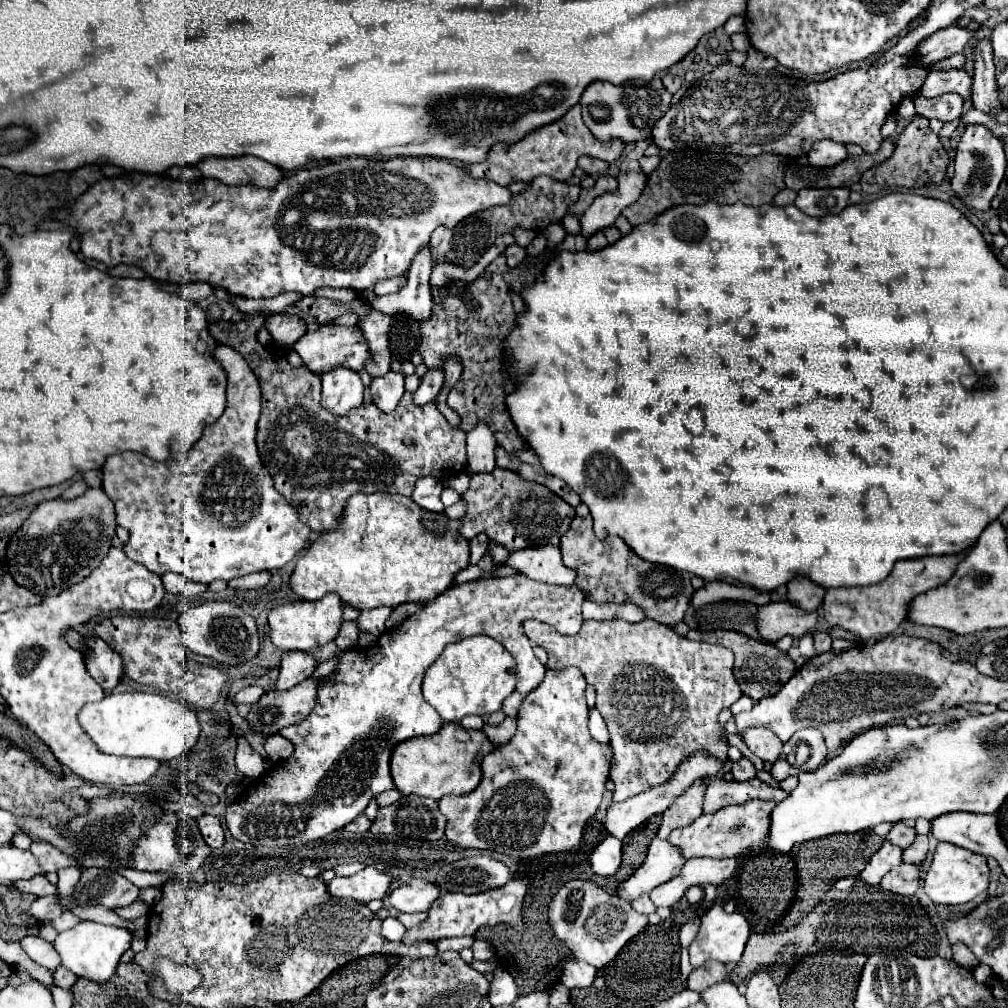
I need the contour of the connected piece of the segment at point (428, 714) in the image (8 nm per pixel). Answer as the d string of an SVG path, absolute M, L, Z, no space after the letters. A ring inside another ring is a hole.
M521 573L509 577L485 577L449 587L437 599L425 603L419 613L407 617L397 629L385 631L373 647L355 647L351 651L337 653L335 669L317 687L317 701L311 713L301 723L279 731L295 745L293 755L279 763L279 767L273 767L259 783L245 789L245 795L227 807L227 829L237 841L265 847L303 845L343 829L365 811L373 797L395 789L393 777L389 773L389 761L395 745L417 735L433 735L443 727L441 717L437 717L431 705L423 699L421 681L427 667L439 657L445 645L457 643L471 635L489 635L497 639L515 657L517 691L527 695L543 681L545 667L533 655L533 647L523 633L523 623L527 619L537 619L549 623L555 629L561 629L563 635L575 635L583 623L583 601L585 595L575 585L549 585L529 579Z

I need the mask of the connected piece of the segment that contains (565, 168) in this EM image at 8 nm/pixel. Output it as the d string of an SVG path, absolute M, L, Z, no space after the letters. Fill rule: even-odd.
M575 105L559 121L535 129L531 135L525 135L513 145L493 145L483 163L473 163L473 173L469 175L473 175L475 179L487 177L505 187L515 181L533 181L539 175L549 175L553 179L565 181L577 169L579 157L589 155L613 163L621 157L623 149L623 141L597 141L597 137L593 137L593 133L581 119L581 105Z

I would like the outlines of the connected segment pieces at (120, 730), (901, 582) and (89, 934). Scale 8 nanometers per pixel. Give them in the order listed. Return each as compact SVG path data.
M139 691L111 693L99 703L85 705L79 711L79 723L103 753L125 757L153 757L157 761L181 757L197 743L201 731L197 713L193 709L165 695Z
M965 553L963 555L959 555L959 557L923 557L923 559L911 559L911 561L899 561L897 565L895 565L895 569L889 573L889 577L887 579L883 579L881 583L875 583L875 585L867 585L867 587L839 587L839 589L827 589L827 593L825 593L825 601L823 601L823 619L831 625L831 627L841 627L841 629L845 629L845 631L849 631L849 633L853 633L853 637L857 639L857 641L869 641L869 639L881 639L881 637L887 637L889 633L893 633L901 623L903 623L903 617L907 617L907 603L915 597L915 595L921 595L921 593L925 593L927 589L933 589L933 587L937 587L937 585L941 585L941 583L945 583L947 579L951 579L951 575L953 575L953 571L957 569L957 563L961 561L965 557Z
M83 921L79 925L75 925L73 929L59 933L57 939L53 941L53 947L59 953L61 965L65 969L75 973L77 977L105 983L117 971L121 955L131 947L131 933L127 929L109 927L109 925L101 925L101 923L93 923L93 921Z

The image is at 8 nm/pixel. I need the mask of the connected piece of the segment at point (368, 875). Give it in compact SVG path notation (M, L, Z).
M365 867L351 877L333 877L327 883L327 893L331 897L349 897L361 903L371 899L381 899L391 885L391 877L375 867Z

